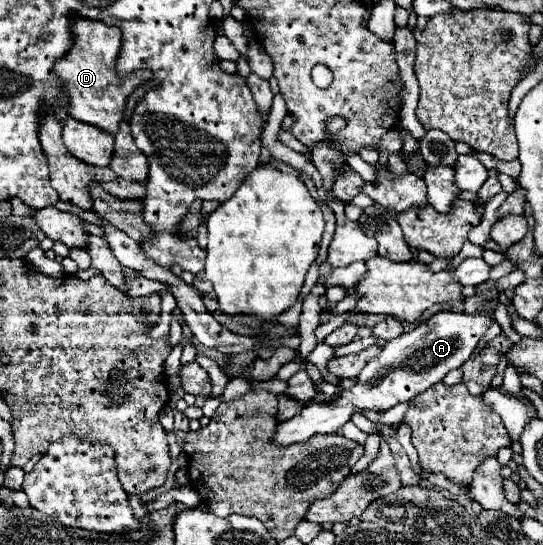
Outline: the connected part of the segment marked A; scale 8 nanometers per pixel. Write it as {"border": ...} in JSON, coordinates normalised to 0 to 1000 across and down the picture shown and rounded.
{"border":[[[808,571],[794,578],[794,585],[779,589],[753,615],[735,615],[731,622],[720,622],[705,637],[705,644],[672,670],[669,684],[657,692],[661,703],[650,714],[624,721],[624,728],[606,743],[576,739],[540,769],[521,772],[503,809],[510,817],[536,817],[547,809],[565,809],[580,794],[621,794],[646,769],[650,758],[669,758],[672,750],[713,754],[742,736],[768,728],[794,706],[808,703],[831,677],[845,677],[864,659],[878,626],[893,615],[904,593],[908,582],[897,574],[864,578],[838,571]]]}

